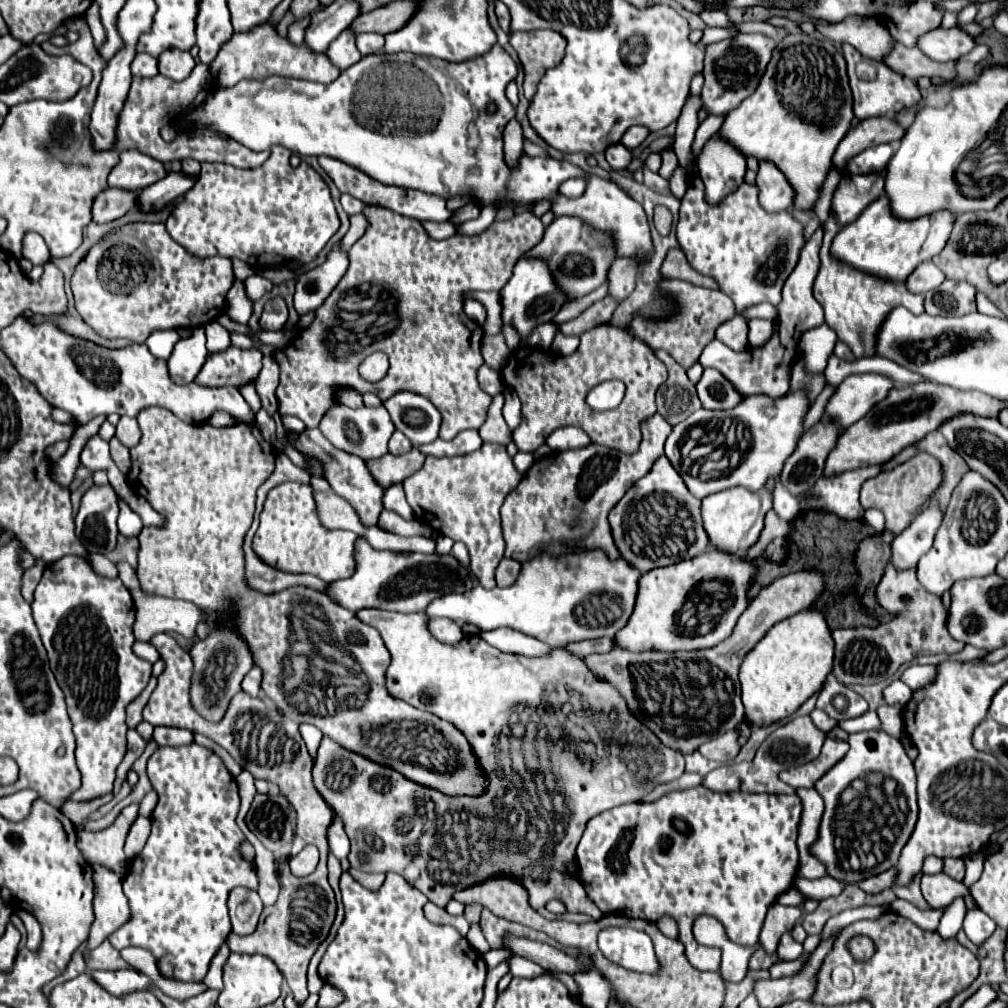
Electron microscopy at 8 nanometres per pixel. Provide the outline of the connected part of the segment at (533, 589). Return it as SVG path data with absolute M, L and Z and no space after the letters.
M586 549L560 557L542 553L522 563L514 585L506 589L474 587L460 595L444 595L442 599L434 599L426 613L430 617L448 617L468 623L480 631L510 627L556 649L584 639L614 637L634 611L640 575L642 573L622 557L616 561L606 559L602 549Z

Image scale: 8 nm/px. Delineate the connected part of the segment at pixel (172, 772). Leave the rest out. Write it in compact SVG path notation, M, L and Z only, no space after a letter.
M198 743L156 749L148 759L148 777L158 793L158 805L150 817L152 833L148 843L142 853L132 859L130 871L124 875L124 895L130 901L132 919L114 931L108 941L118 951L126 947L144 947L152 951L160 973L168 979L200 983L206 977L212 957L232 931L226 907L230 891L238 885L258 887L254 861L246 861L240 853L240 845L246 837L236 825L236 815L240 809L238 783L224 767L222 759Z

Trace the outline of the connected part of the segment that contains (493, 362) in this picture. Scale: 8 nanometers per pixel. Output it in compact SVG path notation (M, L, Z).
M495 335L487 339L484 336L482 340L482 357L484 361L494 367L494 369L500 369L506 365L506 359L510 355L510 349L506 347L506 341L503 335Z

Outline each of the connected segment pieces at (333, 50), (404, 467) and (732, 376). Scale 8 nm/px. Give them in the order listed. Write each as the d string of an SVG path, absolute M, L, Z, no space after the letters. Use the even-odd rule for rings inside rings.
M348 27L348 29L344 29L332 43L330 43L330 47L328 47L328 57L330 57L330 61L336 65L336 67L340 67L340 71L344 71L346 67L350 67L350 65L354 65L362 55L358 53L358 49L356 49L356 33Z
M414 447L406 455L384 455L382 459L374 459L374 463L366 463L374 479L382 483L382 487L390 487L394 483L402 483L406 477L416 473L424 463L422 453Z
M818 229L806 241L806 247L802 249L798 267L786 279L784 289L782 289L782 301L776 305L778 315L774 319L772 337L762 347L746 347L744 351L732 351L730 347L726 347L718 339L714 339L706 345L706 349L700 355L700 363L704 367L718 369L722 375L726 375L726 379L730 379L734 383L734 387L738 387L738 391L744 397L754 395L754 393L766 393L770 397L786 395L790 389L790 375L792 375L792 367L796 363L796 349L798 349L802 333L824 323L824 311L812 295L812 283L820 269L818 251L822 245L823 235L823 229Z

